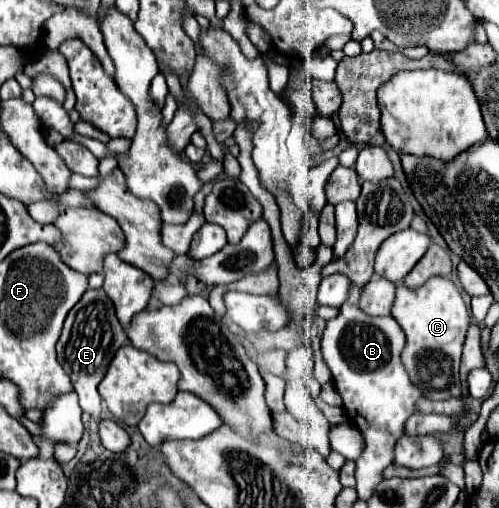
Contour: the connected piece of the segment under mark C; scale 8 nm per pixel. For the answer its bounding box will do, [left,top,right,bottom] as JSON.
[392,276,470,400]

